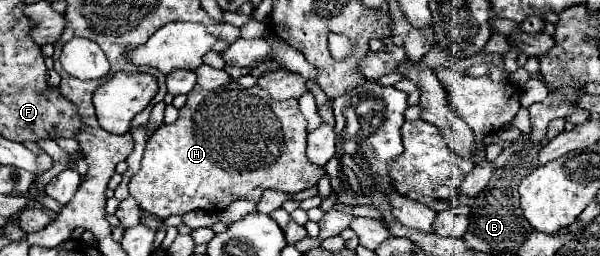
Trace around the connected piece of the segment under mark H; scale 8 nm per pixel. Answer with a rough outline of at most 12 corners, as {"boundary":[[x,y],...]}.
{"boundary":[[194,86],[130,196],[166,220],[324,176],[298,100]]}

